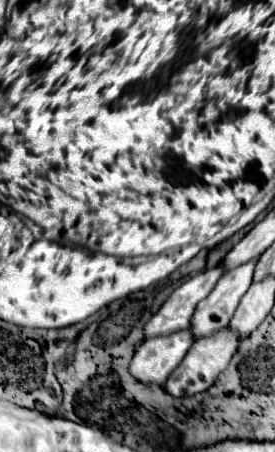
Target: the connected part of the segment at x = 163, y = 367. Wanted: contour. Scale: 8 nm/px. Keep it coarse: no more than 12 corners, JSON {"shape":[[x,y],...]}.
{"shape":[[188,329],[148,339],[128,371],[162,387],[190,347]]}

